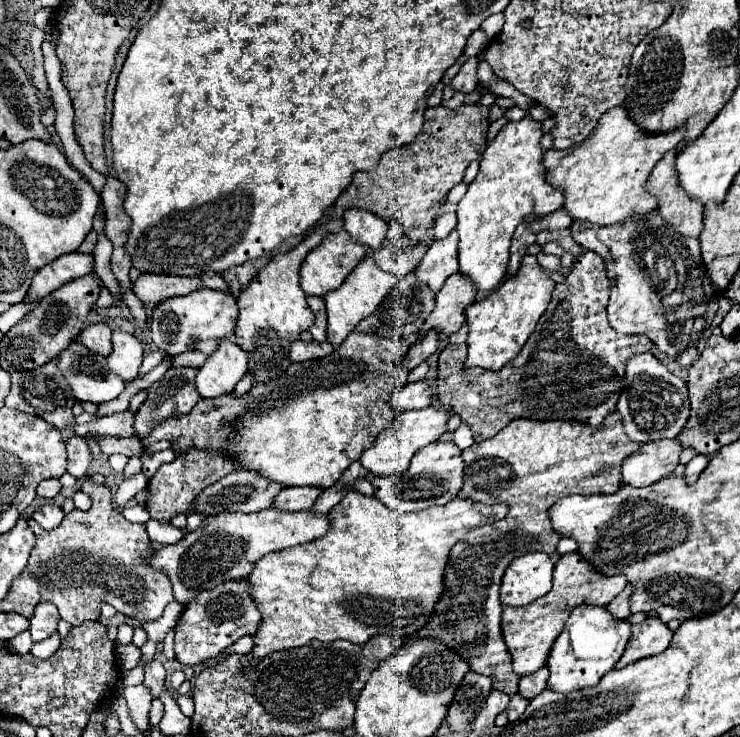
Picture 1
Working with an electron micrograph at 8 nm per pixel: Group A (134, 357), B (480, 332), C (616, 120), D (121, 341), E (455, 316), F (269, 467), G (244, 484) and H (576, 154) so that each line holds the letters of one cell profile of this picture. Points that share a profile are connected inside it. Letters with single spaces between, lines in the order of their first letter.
A D
B
C H
E
F
G

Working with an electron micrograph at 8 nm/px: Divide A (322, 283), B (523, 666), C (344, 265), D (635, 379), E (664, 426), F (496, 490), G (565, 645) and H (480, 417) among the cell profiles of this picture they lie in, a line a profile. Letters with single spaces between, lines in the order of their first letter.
A C
B
D E
F
G
H

